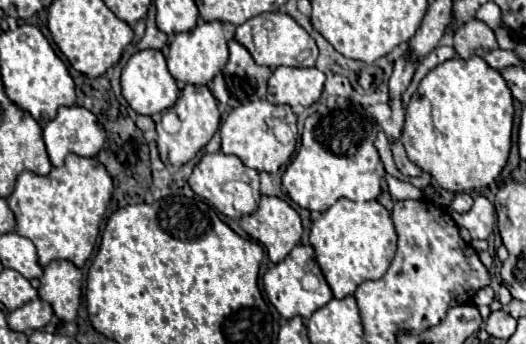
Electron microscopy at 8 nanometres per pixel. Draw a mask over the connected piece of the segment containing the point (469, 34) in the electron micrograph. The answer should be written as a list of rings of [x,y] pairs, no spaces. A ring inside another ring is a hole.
[[[474,18],[474,20],[462,24],[458,30],[454,30],[452,46],[458,52],[458,56],[468,60],[474,54],[480,54],[480,52],[486,54],[486,52],[494,50],[498,46],[498,42],[496,42],[494,32],[488,28],[488,24]]]

